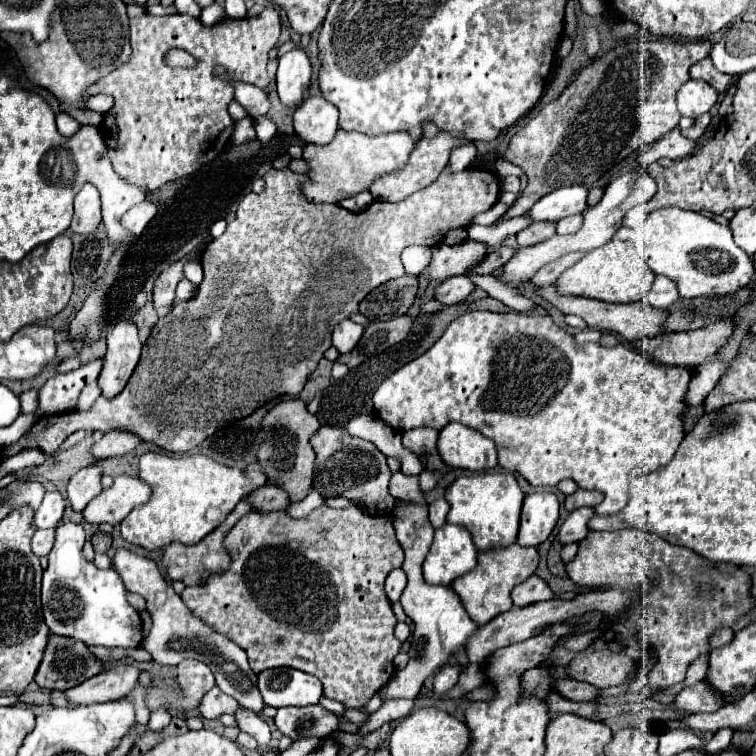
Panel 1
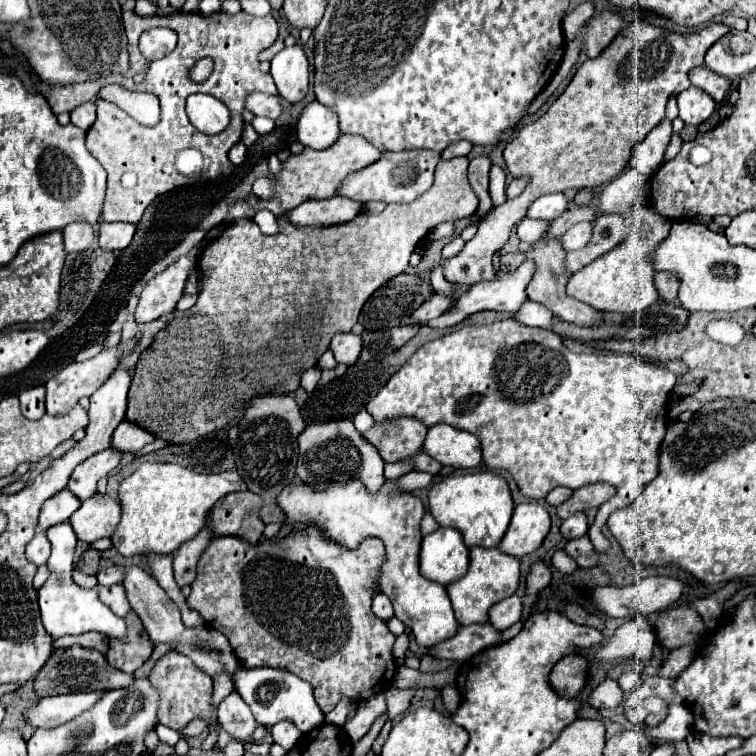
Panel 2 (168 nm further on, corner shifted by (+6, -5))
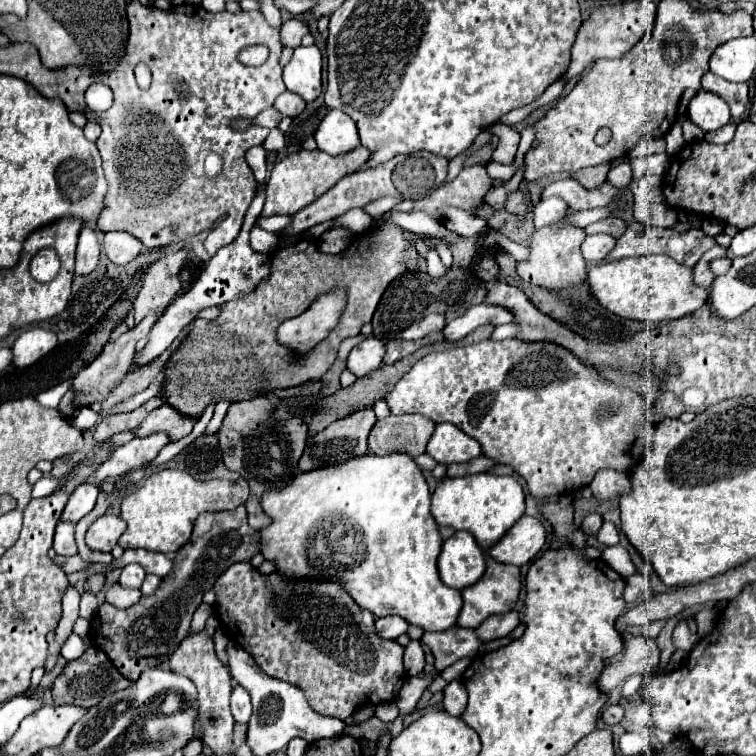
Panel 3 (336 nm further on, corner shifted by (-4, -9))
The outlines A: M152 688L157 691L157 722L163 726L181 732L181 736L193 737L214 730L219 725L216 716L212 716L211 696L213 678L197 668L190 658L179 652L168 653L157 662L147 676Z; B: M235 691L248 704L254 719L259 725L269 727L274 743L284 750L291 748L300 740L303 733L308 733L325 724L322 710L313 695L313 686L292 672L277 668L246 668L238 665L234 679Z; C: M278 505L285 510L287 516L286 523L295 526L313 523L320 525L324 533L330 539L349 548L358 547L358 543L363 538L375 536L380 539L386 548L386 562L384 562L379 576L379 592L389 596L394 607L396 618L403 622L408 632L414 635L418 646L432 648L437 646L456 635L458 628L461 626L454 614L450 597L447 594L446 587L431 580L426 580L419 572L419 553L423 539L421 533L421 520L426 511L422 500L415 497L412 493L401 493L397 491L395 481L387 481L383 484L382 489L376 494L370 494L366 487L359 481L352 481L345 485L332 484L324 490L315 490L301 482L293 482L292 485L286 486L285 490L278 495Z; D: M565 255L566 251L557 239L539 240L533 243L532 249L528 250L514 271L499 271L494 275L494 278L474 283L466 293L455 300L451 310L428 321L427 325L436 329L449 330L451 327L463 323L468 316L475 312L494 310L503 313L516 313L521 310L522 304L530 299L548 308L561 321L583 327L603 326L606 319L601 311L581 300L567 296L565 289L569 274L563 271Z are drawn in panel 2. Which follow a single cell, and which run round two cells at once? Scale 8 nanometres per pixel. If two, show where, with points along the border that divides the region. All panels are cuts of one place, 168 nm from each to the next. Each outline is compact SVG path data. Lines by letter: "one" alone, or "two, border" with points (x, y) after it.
A: two, border (210, 729), (208, 722), (203, 717), (196, 716), (180, 731)
B: two, border (269, 727), (281, 719), (289, 719), (303, 732)
C: one
D: two, border (525, 255), (528, 255), (536, 264), (533, 276), (524, 288), (527, 298)

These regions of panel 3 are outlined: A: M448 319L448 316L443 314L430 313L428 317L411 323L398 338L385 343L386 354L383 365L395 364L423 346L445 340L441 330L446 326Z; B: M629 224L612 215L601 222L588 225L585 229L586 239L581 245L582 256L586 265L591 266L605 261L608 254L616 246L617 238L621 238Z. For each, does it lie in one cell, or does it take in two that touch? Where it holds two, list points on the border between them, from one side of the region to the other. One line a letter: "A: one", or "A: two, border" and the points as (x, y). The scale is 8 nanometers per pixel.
A: two, border (440, 331), (438, 330), (414, 340), (398, 338)
B: two, border (587, 235), (604, 233), (616, 238)

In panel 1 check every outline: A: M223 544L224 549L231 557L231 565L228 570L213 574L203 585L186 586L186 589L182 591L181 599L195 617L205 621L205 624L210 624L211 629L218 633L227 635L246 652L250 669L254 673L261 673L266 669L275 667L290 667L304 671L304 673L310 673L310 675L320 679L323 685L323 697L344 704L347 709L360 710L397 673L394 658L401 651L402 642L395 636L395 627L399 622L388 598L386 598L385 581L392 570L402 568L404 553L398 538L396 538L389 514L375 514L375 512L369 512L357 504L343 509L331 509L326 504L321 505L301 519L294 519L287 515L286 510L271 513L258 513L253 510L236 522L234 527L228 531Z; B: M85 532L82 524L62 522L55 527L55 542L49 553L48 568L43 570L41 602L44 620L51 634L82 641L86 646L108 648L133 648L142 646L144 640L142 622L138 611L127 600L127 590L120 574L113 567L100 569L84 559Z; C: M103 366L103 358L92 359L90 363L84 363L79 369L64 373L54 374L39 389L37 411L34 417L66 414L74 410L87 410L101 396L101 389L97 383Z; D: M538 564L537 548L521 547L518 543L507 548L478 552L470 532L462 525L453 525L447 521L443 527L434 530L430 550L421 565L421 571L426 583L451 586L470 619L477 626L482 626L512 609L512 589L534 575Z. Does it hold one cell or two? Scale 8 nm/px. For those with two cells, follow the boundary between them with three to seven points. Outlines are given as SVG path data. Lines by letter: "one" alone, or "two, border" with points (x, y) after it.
A: one
B: one
C: two, border (96, 382), (88, 384), (79, 393), (76, 403), (77, 409)
D: two, border (478, 552), (475, 567), (458, 576), (451, 585)

